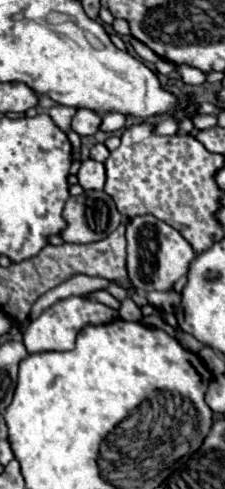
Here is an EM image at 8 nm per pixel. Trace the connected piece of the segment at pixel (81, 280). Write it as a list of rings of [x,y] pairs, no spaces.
[[[74,274],[70,276],[68,280],[64,280],[60,286],[52,288],[50,292],[42,294],[36,304],[32,306],[30,310],[30,320],[38,318],[42,310],[46,310],[48,306],[52,306],[54,302],[58,300],[64,300],[64,298],[70,298],[70,296],[80,296],[80,294],[88,294],[88,292],[94,292],[94,290],[104,290],[108,286],[108,280],[102,280],[102,278],[92,278],[92,276],[86,276],[86,274]]]

